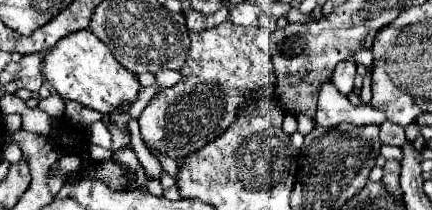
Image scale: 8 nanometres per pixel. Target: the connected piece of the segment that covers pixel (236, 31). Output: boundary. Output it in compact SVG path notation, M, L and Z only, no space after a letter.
M230 20L202 32L190 32L188 58L180 66L184 78L160 90L138 120L142 138L150 150L160 150L172 160L180 160L220 136L254 92L268 90L274 94L276 72L270 54L254 46L256 34L258 26L238 26Z

